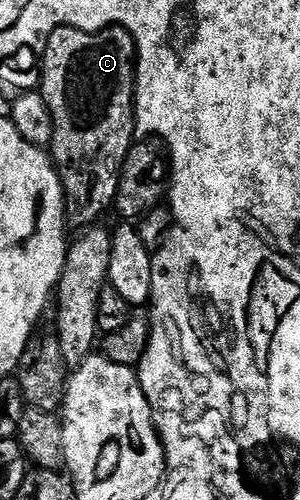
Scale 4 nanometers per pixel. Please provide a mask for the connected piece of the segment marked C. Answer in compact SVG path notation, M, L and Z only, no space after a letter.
M60 25L49 35L47 46L41 51L43 63L43 80L41 82L41 92L49 111L53 115L53 139L49 146L49 156L55 163L55 170L59 173L59 181L63 185L63 196L65 198L65 212L72 226L90 227L100 220L106 209L110 210L115 204L117 187L119 186L119 173L123 169L123 164L127 158L127 153L131 150L135 135L135 41L127 29L112 27L103 29L99 33L90 33L74 29L68 25Z

